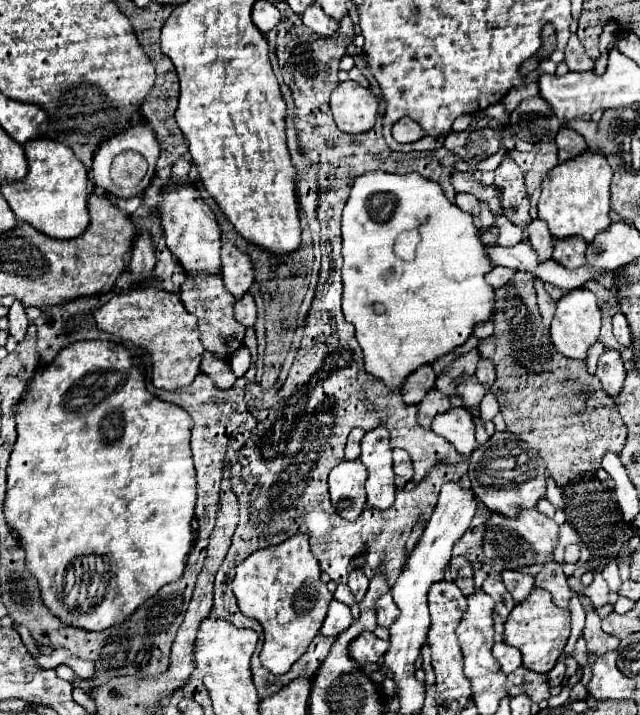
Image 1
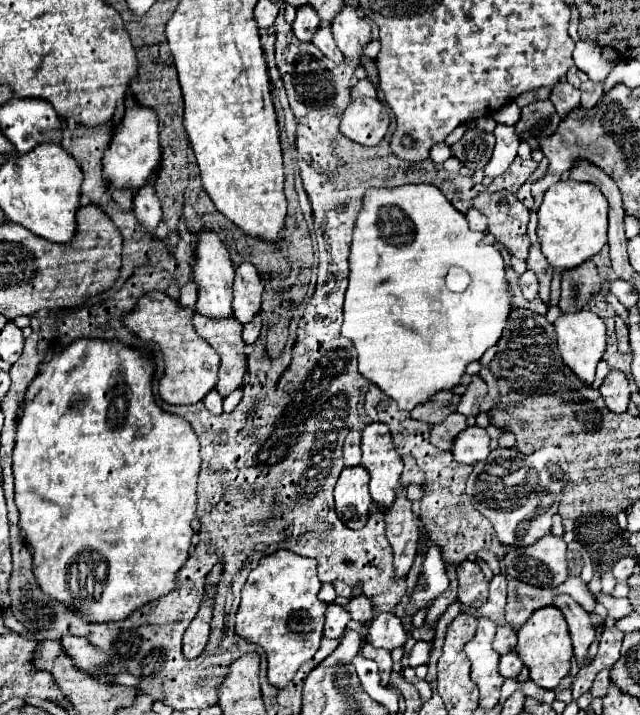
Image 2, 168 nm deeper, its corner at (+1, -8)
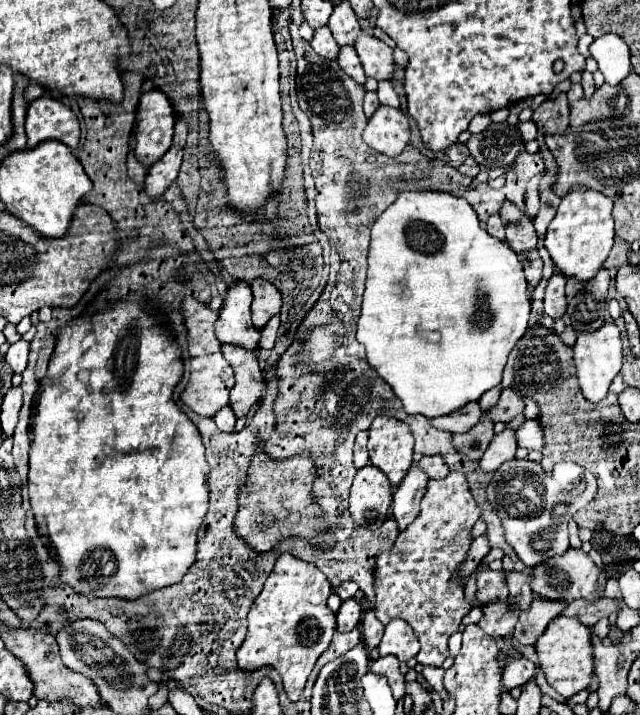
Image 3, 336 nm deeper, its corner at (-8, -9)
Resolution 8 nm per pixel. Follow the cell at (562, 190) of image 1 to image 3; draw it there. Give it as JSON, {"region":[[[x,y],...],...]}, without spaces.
{"region":[[[591,188],[571,190],[561,198],[557,214],[547,228],[545,248],[565,276],[575,276],[577,280],[587,282],[599,272],[613,248],[615,238],[611,210],[613,200]]]}

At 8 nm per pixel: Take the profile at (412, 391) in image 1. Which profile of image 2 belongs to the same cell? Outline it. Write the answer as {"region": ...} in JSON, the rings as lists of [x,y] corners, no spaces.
{"region":[[[452,391],[436,393],[432,397],[432,401],[428,401],[424,405],[418,405],[416,409],[412,409],[412,419],[424,421],[428,425],[436,425],[436,423],[444,421],[444,417],[448,417],[448,413],[456,411],[458,401],[460,401],[460,395],[456,395]]]}

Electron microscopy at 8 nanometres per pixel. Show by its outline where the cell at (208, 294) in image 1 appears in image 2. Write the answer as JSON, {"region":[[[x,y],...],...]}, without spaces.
{"region":[[[194,315],[194,327],[208,341],[210,347],[222,357],[220,363],[220,381],[216,391],[222,397],[228,397],[232,391],[244,385],[246,375],[246,343],[242,341],[242,325],[230,319],[210,319],[204,315]]]}

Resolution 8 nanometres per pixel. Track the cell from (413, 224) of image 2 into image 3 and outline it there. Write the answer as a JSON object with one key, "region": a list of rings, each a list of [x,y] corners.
{"region":[[[437,190],[401,192],[397,200],[375,220],[371,228],[367,284],[365,284],[363,304],[361,304],[361,316],[357,320],[357,340],[367,348],[369,366],[373,366],[373,370],[393,388],[395,396],[403,402],[407,414],[423,414],[427,418],[451,414],[453,410],[465,406],[465,402],[479,400],[483,392],[495,388],[501,382],[501,372],[511,348],[527,330],[529,312],[531,312],[531,302],[529,302],[527,280],[523,276],[521,262],[505,242],[487,234],[487,230],[477,220],[475,210],[465,198],[457,198],[449,192],[437,192]]]}

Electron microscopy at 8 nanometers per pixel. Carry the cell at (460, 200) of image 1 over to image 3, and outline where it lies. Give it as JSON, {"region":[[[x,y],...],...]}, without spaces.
{"region":[[[491,214],[491,216],[489,216],[489,220],[487,220],[487,224],[485,224],[485,230],[487,230],[491,236],[495,236],[495,238],[505,240],[505,230],[503,230],[503,224],[501,224],[499,214]]]}

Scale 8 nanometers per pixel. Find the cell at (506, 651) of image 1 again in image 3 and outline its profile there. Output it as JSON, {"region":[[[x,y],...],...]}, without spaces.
{"region":[[[521,656],[521,658],[513,658],[507,662],[501,680],[503,680],[503,686],[511,690],[515,686],[523,686],[525,682],[529,682],[533,674],[535,674],[535,664],[527,660],[525,656]]]}

